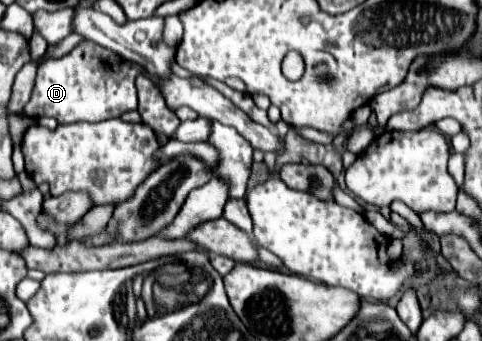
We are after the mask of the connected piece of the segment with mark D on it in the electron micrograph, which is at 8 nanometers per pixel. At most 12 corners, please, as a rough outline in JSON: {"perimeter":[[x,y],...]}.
{"perimeter":[[93,41],[39,65],[23,111],[99,123],[135,109],[145,67]]}

